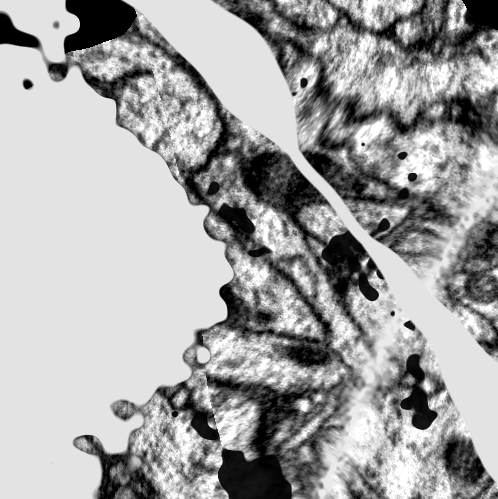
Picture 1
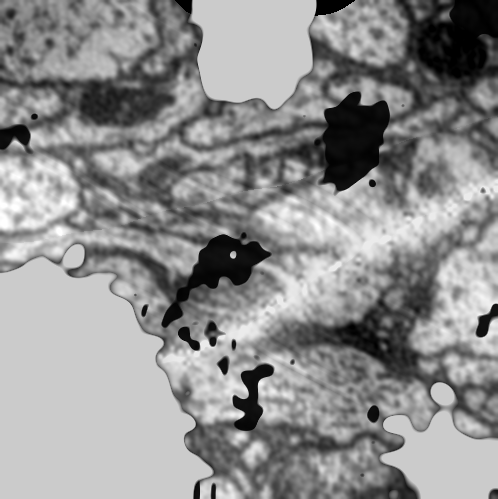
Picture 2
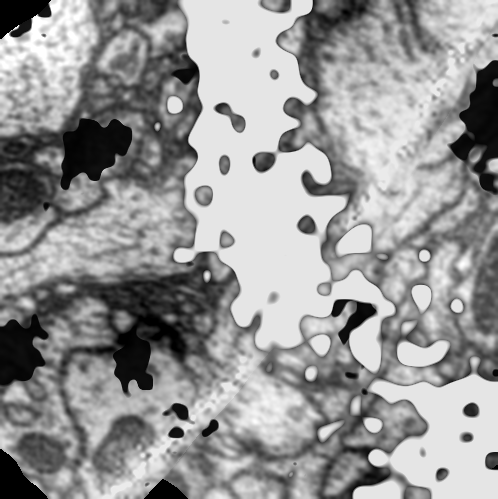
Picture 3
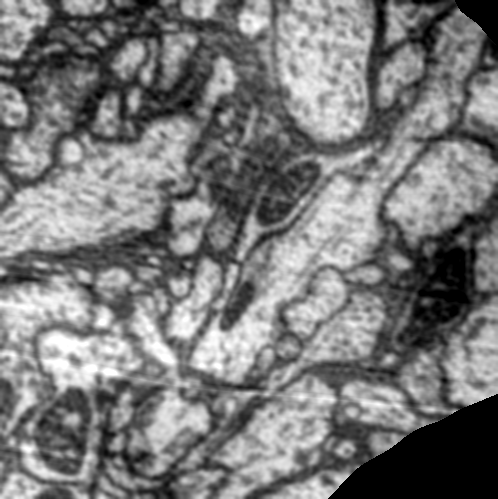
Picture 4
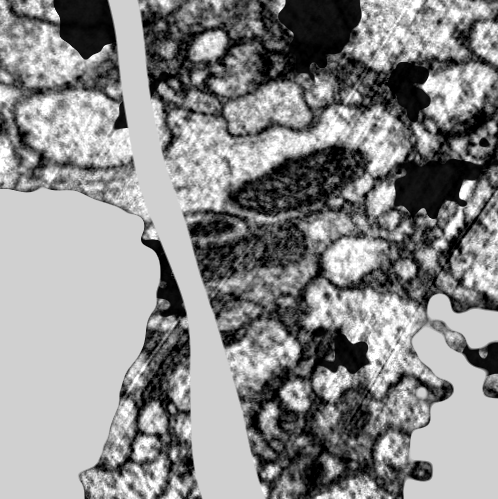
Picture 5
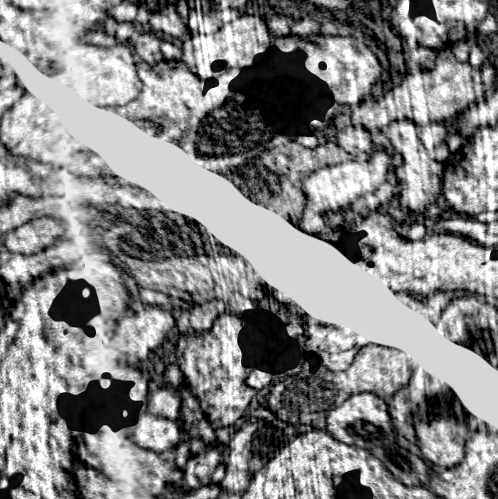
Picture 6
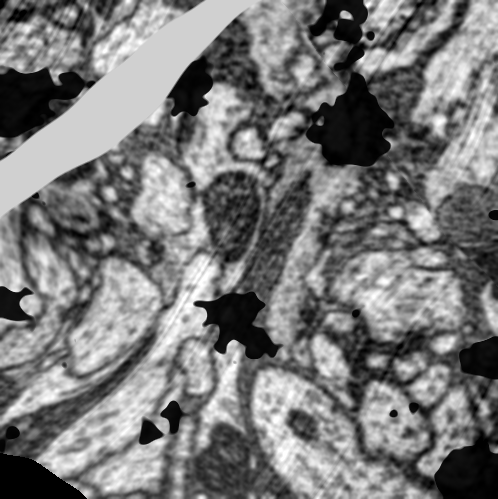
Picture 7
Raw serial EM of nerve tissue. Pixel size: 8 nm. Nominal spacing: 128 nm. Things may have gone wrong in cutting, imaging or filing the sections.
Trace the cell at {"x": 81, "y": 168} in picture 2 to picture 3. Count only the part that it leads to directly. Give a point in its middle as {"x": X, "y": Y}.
{"x": 495, "y": 203}

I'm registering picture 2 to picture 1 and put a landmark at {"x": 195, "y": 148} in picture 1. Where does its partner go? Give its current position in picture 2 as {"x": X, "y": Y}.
{"x": 49, "y": 201}

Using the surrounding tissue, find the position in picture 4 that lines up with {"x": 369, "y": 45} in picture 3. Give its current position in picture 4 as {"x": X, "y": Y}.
{"x": 328, "y": 4}

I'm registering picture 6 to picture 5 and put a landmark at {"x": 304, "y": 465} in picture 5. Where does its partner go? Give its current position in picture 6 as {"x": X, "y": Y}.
{"x": 257, "y": 437}

